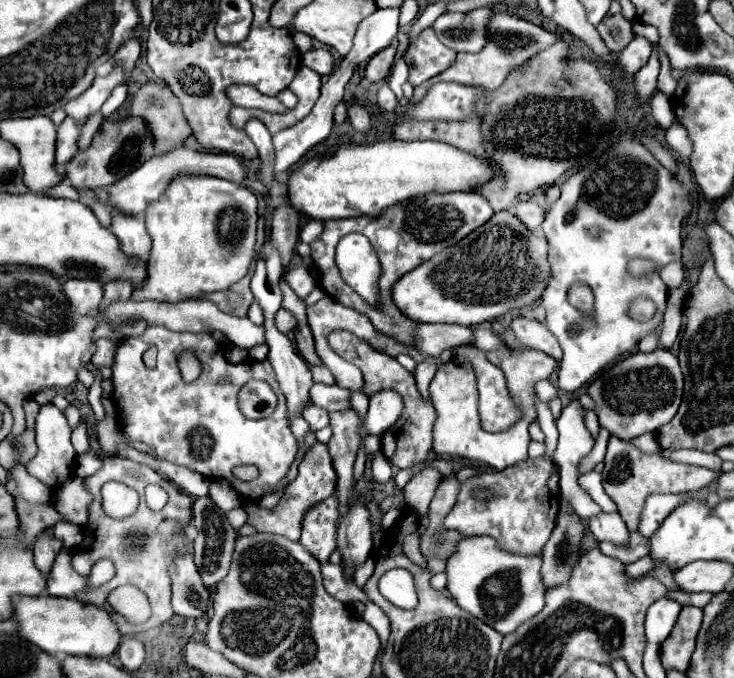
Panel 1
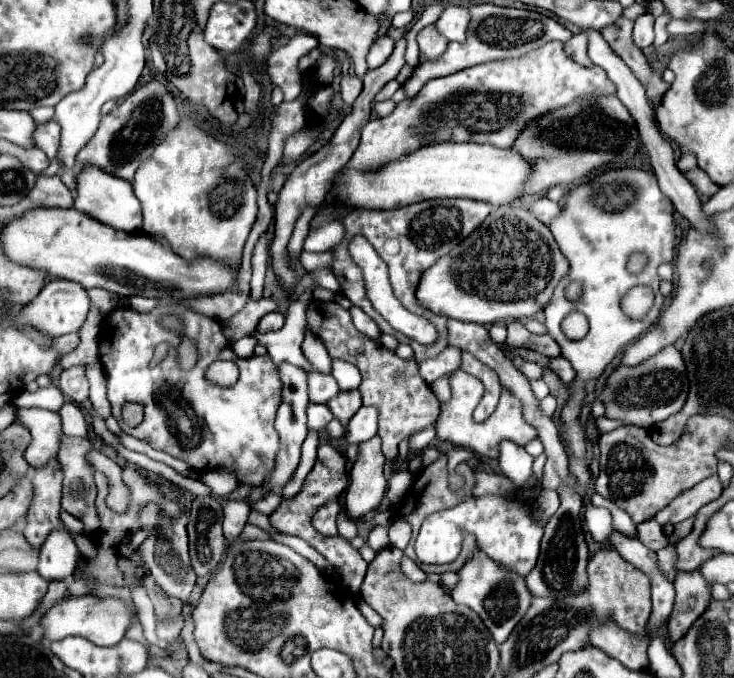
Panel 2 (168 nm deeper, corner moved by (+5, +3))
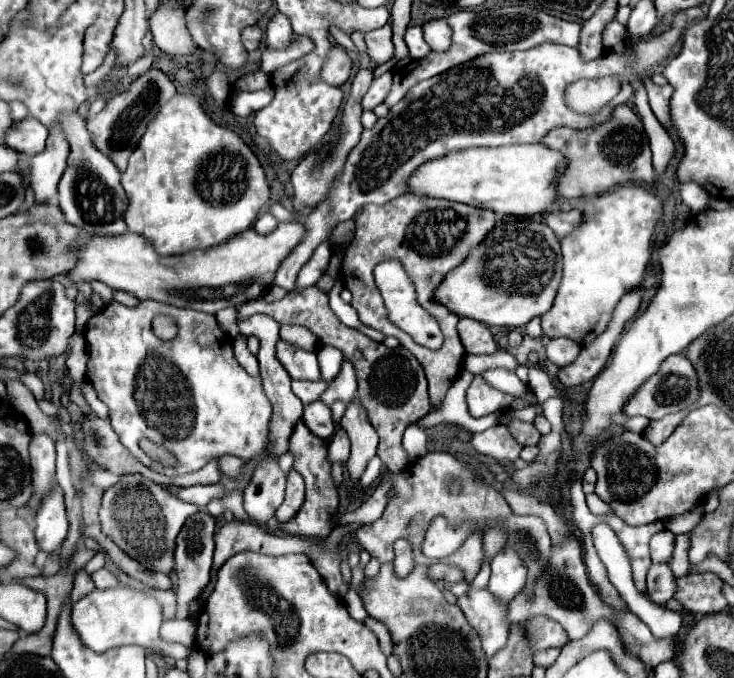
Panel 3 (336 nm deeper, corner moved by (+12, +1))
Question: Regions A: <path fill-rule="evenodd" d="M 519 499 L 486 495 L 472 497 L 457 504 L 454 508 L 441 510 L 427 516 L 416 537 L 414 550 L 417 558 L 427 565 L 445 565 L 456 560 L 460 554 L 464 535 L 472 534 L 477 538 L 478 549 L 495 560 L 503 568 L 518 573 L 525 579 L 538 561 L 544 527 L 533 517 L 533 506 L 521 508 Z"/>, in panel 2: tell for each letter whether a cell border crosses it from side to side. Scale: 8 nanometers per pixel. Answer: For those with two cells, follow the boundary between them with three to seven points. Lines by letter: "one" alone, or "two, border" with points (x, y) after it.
A: one

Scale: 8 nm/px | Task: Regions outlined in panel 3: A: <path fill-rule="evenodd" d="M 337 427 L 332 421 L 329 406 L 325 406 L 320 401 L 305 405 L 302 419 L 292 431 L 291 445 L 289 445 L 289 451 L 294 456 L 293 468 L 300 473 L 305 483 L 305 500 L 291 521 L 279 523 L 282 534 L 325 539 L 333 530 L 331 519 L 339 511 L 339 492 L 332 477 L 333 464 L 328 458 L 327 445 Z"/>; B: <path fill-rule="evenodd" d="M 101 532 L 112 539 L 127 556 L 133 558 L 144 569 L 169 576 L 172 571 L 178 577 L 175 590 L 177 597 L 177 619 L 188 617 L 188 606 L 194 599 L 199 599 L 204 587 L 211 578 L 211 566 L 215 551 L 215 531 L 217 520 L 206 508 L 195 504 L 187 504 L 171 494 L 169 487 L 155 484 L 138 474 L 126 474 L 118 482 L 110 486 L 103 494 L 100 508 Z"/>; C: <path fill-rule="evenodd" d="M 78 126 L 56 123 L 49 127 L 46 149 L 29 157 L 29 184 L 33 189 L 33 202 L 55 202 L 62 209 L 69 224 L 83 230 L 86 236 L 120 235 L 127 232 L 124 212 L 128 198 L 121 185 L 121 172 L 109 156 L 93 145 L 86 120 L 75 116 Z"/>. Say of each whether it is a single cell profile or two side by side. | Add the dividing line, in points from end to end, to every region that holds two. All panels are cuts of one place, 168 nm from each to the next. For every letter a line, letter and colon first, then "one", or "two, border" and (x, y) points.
A: two, border (300, 421), (317, 437), (327, 441)
B: two, border (200, 508), (193, 512), (179, 529), (173, 553), (175, 569)
C: two, border (61, 124), (61, 129), (69, 143), (69, 151), (66, 166), (57, 184), (55, 199)

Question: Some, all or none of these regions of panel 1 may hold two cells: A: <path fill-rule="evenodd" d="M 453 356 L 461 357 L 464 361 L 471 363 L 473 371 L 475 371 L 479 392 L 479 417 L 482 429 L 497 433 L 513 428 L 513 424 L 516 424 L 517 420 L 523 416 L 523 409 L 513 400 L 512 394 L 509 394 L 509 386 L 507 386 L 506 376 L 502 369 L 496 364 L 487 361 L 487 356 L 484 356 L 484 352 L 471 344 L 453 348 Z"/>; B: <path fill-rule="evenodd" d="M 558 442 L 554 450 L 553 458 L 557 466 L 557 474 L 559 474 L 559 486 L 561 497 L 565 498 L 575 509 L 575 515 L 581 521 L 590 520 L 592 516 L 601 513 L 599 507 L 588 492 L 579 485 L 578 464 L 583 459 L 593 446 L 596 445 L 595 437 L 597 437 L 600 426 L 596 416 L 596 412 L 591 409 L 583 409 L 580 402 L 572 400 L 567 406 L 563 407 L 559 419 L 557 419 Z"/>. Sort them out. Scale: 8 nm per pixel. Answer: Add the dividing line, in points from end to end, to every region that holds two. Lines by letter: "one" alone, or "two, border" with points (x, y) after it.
A: one
B: two, border (583, 409), (583, 425), (594, 438)

